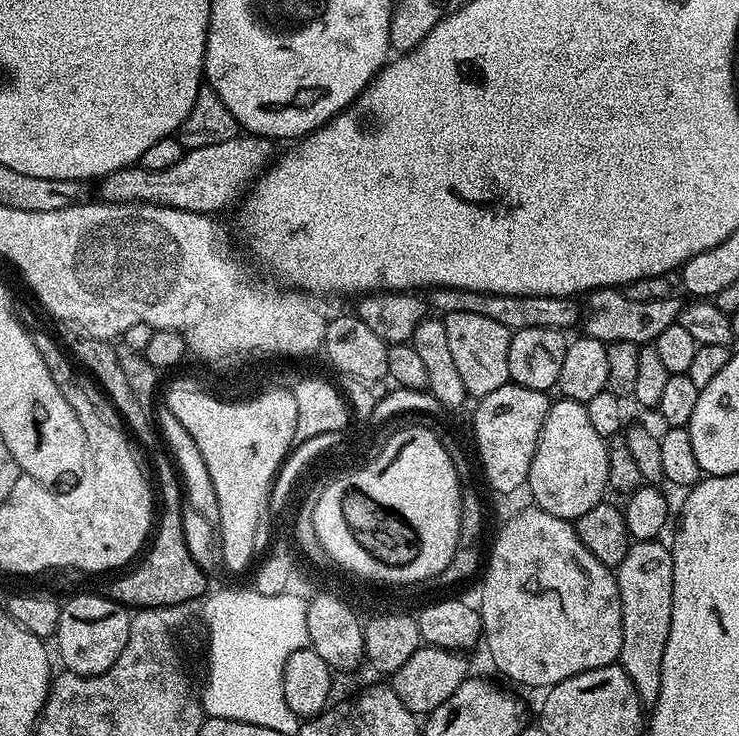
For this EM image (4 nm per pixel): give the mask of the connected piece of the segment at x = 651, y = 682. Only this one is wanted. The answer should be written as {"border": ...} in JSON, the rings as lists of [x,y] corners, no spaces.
{"border":[[[659,539],[633,541],[627,550],[626,558],[616,569],[619,598],[622,602],[622,650],[619,665],[630,678],[638,694],[641,705],[651,706],[658,698],[658,686],[662,686],[662,650],[666,650],[666,638],[669,637],[670,610],[673,604],[673,556],[667,543]]]}

